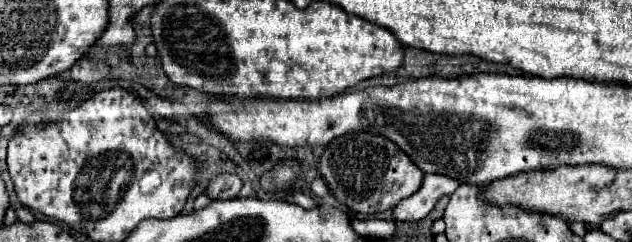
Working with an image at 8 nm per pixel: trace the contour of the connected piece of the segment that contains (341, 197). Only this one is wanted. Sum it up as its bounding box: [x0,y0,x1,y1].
[320,134,422,214]

